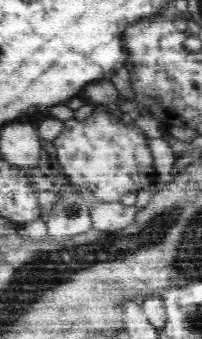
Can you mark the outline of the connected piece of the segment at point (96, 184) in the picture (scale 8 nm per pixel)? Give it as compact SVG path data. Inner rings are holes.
M106 107L93 112L85 121L70 119L63 123L64 129L53 142L62 171L71 183L92 191L96 201L120 202L124 194L157 182L152 153L142 131L118 123Z

